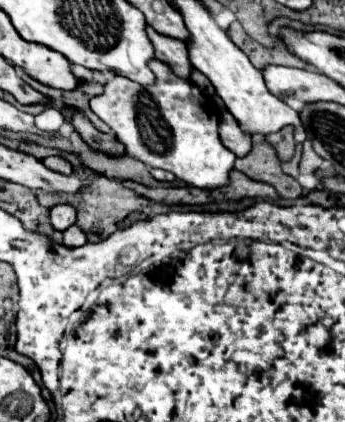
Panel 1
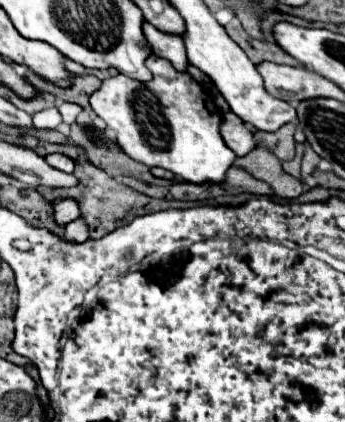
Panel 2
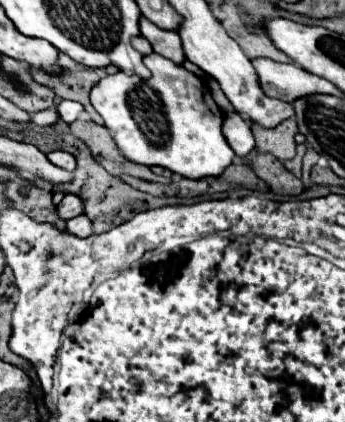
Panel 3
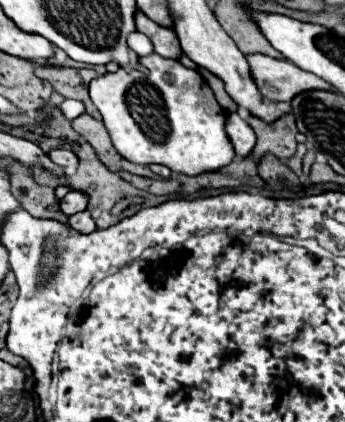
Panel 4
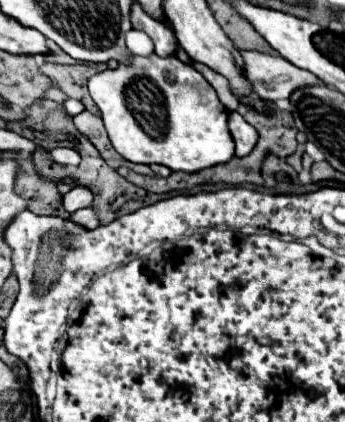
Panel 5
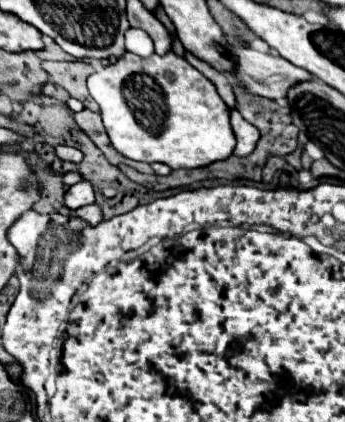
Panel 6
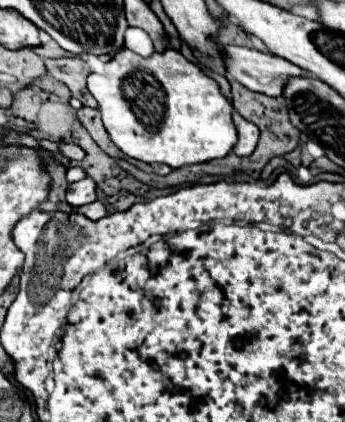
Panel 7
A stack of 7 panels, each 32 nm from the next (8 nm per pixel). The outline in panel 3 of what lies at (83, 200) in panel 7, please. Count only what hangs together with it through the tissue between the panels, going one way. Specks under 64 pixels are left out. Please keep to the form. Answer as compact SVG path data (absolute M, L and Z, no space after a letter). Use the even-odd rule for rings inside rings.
M66 194L58 204L58 214L66 220L72 216L78 216L82 210L84 210L84 202L80 200L80 196L74 196L74 194Z

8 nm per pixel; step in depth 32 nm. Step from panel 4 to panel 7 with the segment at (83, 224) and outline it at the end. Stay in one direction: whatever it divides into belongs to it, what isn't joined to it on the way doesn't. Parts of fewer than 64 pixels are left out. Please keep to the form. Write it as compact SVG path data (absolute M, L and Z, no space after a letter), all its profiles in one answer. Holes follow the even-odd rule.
M94 200L92 204L86 204L86 206L82 206L82 208L76 208L78 212L82 212L84 216L88 216L90 220L100 220L102 216L106 216L106 212L108 212L108 208L100 202L100 200Z

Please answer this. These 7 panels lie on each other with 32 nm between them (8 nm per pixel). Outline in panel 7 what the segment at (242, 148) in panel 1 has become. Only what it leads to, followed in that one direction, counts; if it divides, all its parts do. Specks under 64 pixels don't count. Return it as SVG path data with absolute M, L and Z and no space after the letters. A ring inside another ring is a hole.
M234 110L232 117L238 130L238 142L232 148L232 152L236 156L250 156L254 152L256 144L258 144L260 132L258 132L258 128L252 122L245 120L236 110Z

